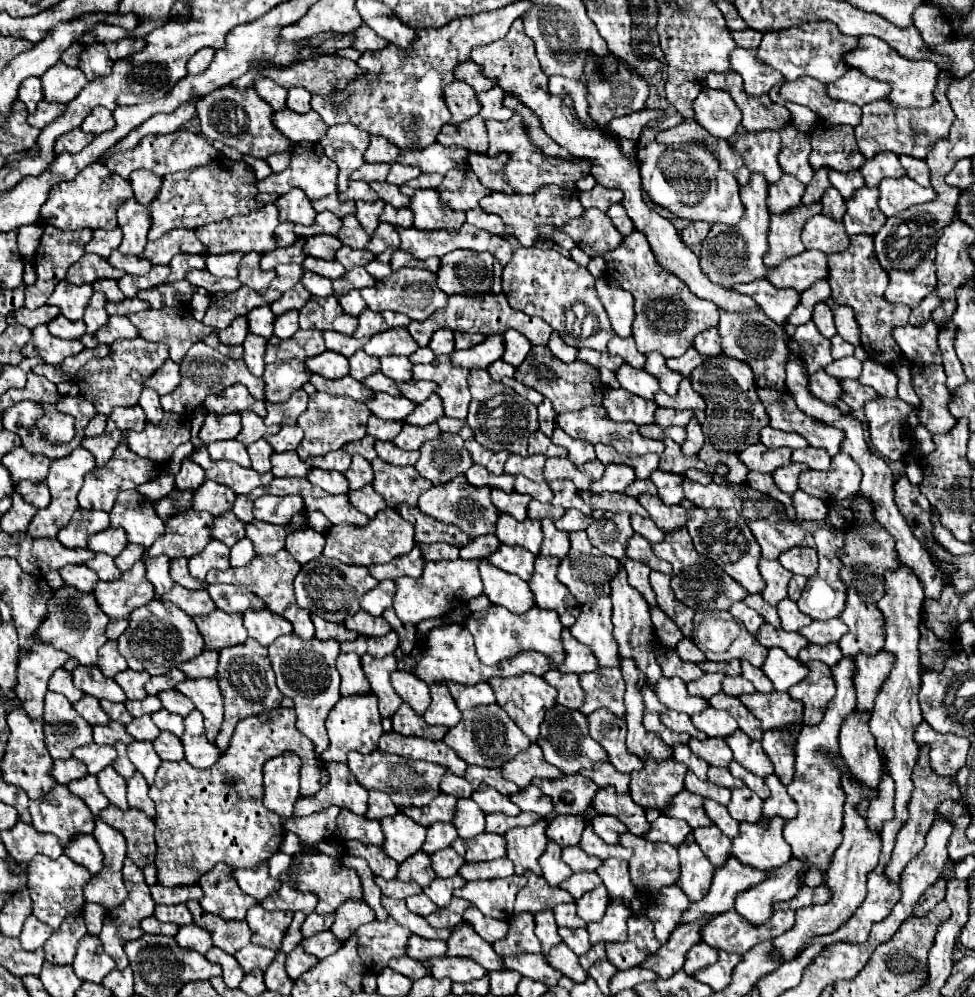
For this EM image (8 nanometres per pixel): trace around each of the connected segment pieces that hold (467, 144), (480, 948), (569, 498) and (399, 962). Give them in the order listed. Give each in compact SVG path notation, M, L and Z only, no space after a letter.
M472 116L470 120L454 126L442 126L440 134L436 136L436 140L444 146L462 146L468 152L476 152L476 154L484 154L488 150L488 134L486 134L486 124L484 118L480 116Z
M460 924L452 930L450 938L446 940L448 950L446 956L460 956L460 958L472 958L476 964L492 970L504 970L502 958L492 950L492 946L482 940L470 924Z
M554 480L550 482L550 488L554 492L552 504L554 506L562 506L562 508L578 508L580 512L584 512L586 516L592 514L592 508L580 498L580 492L576 490L574 482L568 480Z
M410 956L392 958L392 962L388 962L388 966L390 966L394 972L398 972L398 974L410 978L410 980L420 980L420 978L424 978L424 976L430 974L428 968L422 966L422 962L414 960L414 958L410 958Z

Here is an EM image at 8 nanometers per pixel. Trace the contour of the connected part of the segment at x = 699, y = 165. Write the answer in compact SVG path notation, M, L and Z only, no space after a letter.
M674 114L670 118L664 118L656 130L650 130L652 136L652 148L644 152L644 160L640 164L642 174L642 186L652 198L654 204L670 210L674 216L686 218L686 220L702 220L708 224L726 224L736 226L744 214L744 204L740 202L740 186L732 172L722 170L716 162L716 156L712 156L706 146L702 144L680 144L676 150L670 150L668 146L656 144L656 132L666 130L672 126L678 126L684 118L680 114Z

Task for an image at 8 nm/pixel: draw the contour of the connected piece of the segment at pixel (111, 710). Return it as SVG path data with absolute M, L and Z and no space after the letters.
M100 700L100 706L104 708L104 712L106 712L112 720L118 720L118 722L122 722L122 724L132 722L132 716L128 714L128 710L126 710L126 706L124 706L122 702L116 704L116 702L110 702L110 700Z

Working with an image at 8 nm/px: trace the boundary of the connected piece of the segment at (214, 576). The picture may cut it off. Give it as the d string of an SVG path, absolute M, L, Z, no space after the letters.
M280 550L272 556L254 556L252 562L244 568L228 568L224 572L220 570L210 570L206 576L208 584L236 584L236 586L246 586L250 592L254 592L256 596L260 596L266 604L268 610L272 610L274 614L284 616L286 620L292 622L294 626L294 634L298 634L304 640L314 638L314 626L310 620L308 610L300 610L300 606L296 606L296 598L294 598L294 578L300 570L300 564L288 554L288 550Z

